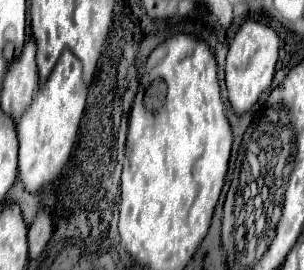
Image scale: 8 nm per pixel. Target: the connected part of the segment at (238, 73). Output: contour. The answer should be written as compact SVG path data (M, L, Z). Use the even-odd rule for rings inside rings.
M248 20L240 26L234 40L230 42L228 58L226 58L226 88L228 88L228 100L232 108L238 114L248 112L258 96L272 84L274 78L274 66L278 62L278 36L276 32L260 22Z

